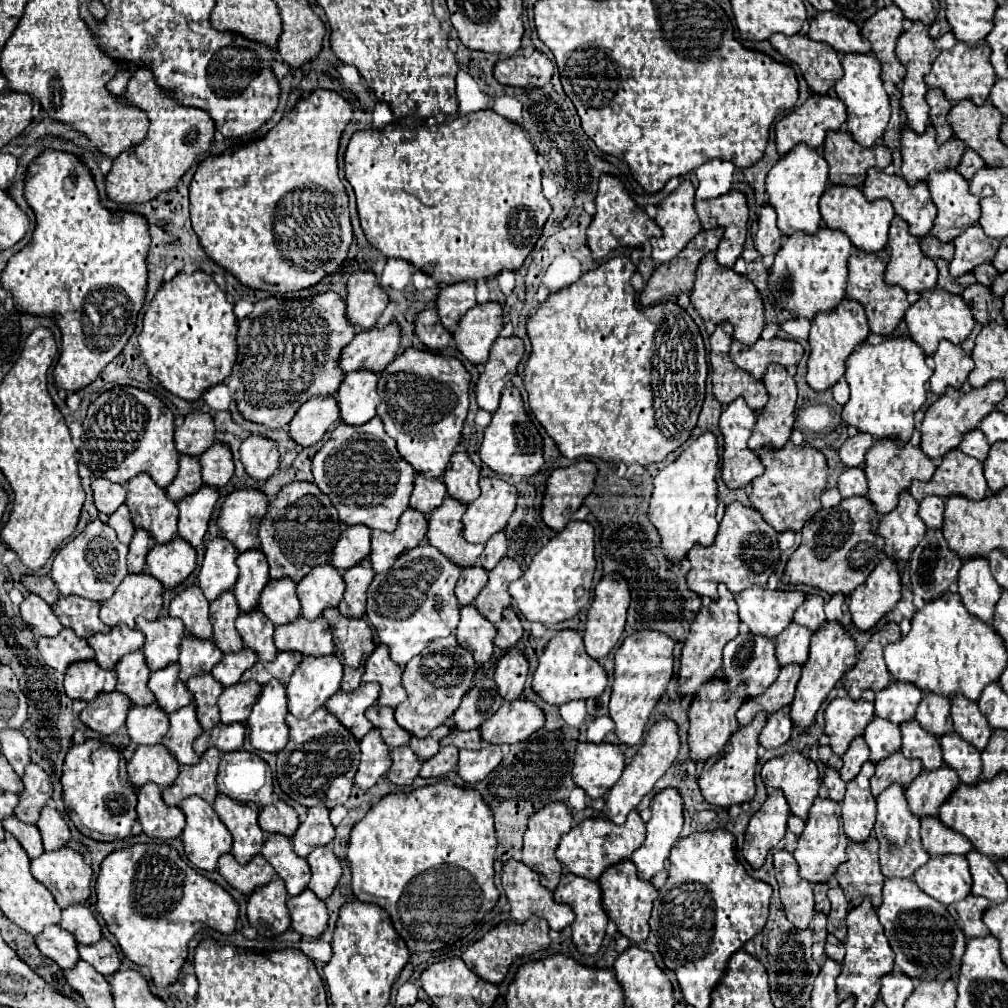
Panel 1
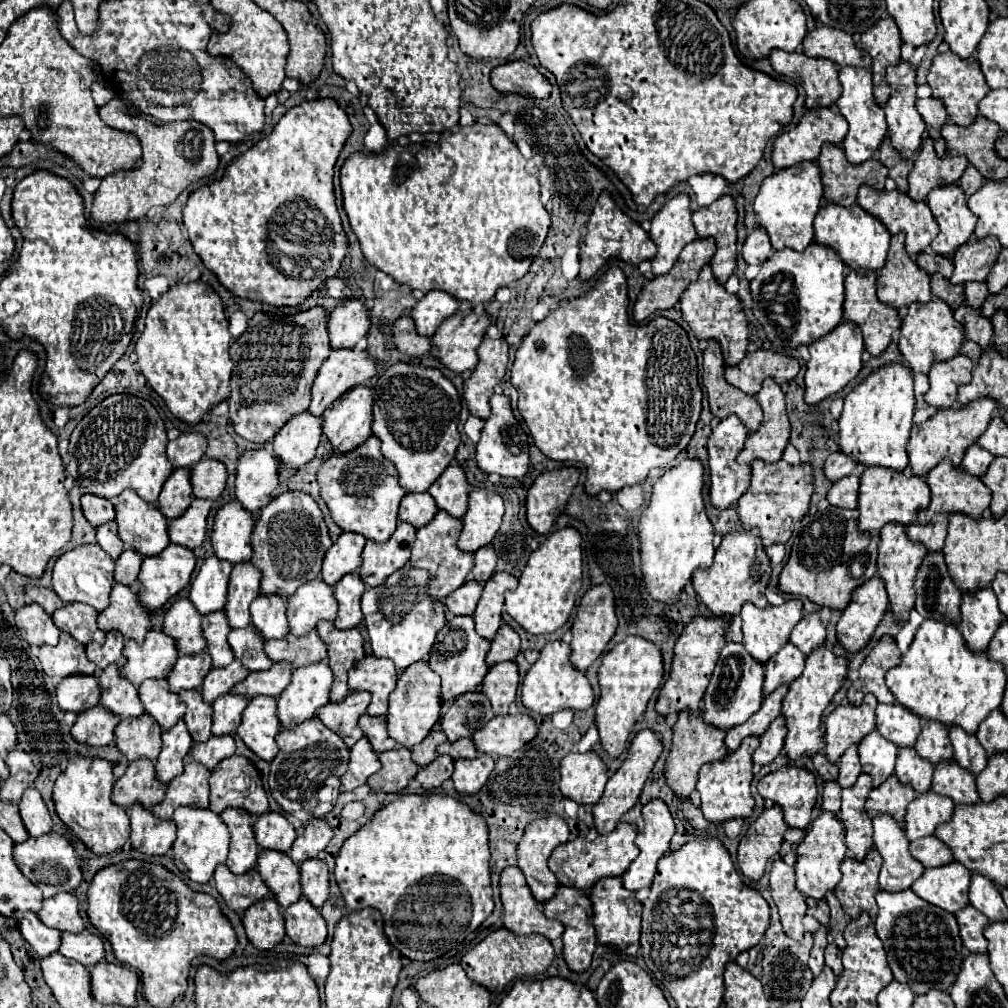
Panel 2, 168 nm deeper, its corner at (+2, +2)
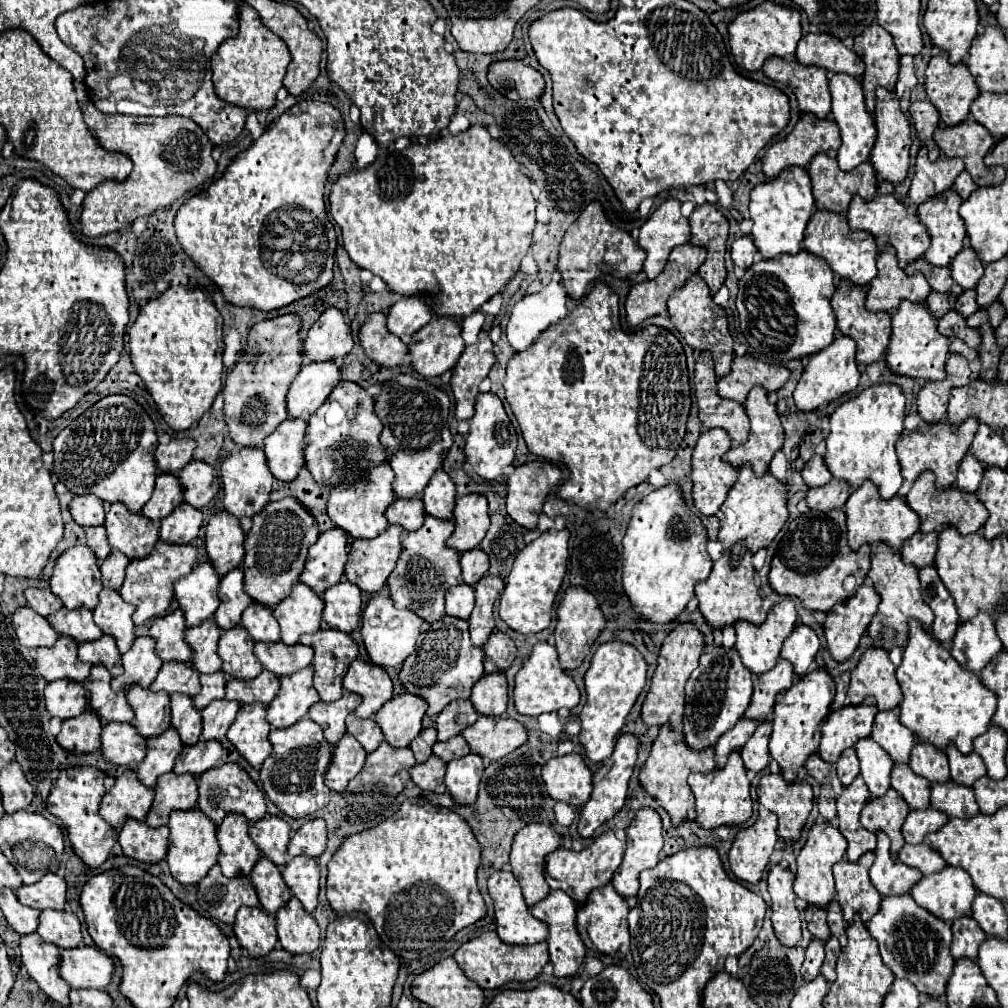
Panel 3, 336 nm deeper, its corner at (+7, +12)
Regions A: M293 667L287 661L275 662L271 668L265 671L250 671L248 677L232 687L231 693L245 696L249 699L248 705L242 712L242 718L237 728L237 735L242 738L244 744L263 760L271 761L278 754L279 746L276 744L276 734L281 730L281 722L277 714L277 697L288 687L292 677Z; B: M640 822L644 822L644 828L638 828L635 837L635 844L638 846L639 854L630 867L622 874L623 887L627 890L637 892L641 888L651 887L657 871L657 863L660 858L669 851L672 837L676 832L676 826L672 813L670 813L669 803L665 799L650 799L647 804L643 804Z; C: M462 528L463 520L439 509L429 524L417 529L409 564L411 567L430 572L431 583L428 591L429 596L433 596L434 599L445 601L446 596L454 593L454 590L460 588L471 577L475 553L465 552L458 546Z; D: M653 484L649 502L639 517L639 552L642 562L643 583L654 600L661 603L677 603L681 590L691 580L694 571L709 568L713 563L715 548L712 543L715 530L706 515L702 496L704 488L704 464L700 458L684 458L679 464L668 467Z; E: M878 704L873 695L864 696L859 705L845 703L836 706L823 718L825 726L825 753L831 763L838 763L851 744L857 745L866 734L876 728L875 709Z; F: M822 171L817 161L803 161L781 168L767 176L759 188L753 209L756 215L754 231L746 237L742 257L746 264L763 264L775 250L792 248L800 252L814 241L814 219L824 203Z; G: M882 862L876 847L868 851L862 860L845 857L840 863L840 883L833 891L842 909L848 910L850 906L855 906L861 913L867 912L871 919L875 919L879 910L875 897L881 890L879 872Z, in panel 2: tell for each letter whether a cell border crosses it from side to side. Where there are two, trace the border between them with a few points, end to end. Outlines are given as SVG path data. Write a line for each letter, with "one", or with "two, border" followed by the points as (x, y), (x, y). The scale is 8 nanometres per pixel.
A: two, border (276, 697), (262, 694), (249, 699)
B: one
C: one
D: one
E: one
F: two, border (756, 224), (765, 229), (771, 245), (775, 249)
G: one

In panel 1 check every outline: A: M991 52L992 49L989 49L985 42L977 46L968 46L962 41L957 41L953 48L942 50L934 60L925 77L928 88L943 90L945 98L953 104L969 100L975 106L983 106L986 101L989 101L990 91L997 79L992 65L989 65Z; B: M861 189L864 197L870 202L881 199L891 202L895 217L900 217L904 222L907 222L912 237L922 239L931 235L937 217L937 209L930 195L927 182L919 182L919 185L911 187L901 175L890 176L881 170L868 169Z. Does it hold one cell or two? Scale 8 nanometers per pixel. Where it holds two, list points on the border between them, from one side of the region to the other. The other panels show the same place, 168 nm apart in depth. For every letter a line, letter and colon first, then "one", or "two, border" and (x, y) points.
A: one
B: one

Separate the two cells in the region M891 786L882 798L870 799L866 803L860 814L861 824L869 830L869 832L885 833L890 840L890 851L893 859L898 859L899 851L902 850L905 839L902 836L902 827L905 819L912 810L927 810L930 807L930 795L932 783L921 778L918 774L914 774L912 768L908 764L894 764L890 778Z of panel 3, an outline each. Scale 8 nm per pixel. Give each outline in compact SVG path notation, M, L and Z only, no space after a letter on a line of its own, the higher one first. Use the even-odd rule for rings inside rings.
M894 764L890 778L891 786L899 793L909 810L927 810L930 807L932 783L914 774L908 764Z
M893 787L882 798L870 799L861 811L860 821L866 830L873 834L885 833L889 837L893 859L898 859L899 851L906 844L902 827L909 811L909 805Z

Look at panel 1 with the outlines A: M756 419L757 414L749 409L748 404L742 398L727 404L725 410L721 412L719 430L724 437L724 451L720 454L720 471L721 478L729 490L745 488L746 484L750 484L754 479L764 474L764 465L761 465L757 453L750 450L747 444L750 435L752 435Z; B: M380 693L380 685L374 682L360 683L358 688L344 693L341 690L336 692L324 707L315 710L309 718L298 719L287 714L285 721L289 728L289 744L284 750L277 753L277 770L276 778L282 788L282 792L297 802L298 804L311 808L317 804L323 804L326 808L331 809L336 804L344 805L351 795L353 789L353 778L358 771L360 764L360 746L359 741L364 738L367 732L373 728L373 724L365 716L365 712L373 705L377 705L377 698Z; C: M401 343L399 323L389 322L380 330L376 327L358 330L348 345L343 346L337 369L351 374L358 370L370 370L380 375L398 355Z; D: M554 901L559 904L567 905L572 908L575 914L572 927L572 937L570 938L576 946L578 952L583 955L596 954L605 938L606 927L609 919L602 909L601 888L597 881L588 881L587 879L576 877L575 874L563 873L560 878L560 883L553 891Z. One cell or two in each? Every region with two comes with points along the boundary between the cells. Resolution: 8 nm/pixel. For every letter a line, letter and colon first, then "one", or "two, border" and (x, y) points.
A: one
B: two, border (324, 706), (341, 724), (358, 741)
C: one
D: one

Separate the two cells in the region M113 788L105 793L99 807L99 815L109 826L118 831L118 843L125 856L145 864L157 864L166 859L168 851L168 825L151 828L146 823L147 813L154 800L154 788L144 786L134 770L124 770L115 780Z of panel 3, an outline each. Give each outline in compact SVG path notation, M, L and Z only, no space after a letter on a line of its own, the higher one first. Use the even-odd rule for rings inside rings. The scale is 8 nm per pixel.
M124 770L114 782L115 785L109 792L105 793L99 807L99 815L102 816L104 822L120 831L126 820L146 821L147 813L149 813L154 800L154 788L144 786L134 770Z
M126 820L118 831L118 843L125 856L145 864L157 864L166 859L168 851L168 825L149 827L146 821Z

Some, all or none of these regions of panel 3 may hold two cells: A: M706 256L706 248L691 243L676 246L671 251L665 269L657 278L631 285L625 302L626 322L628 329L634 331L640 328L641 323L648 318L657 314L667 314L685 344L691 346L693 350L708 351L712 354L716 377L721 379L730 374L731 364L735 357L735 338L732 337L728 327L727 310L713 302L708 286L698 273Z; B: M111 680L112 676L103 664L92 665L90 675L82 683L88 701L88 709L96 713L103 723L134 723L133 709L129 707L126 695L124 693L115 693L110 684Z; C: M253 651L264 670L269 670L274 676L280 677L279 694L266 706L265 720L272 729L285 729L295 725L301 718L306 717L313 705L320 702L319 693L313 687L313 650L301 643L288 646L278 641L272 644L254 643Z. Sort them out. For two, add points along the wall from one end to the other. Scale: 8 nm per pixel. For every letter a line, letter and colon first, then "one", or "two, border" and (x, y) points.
A: two, border (697, 273), (694, 272), (668, 296), (666, 301), (667, 313)
B: one
C: two, border (311, 666), (309, 665), (280, 677)

